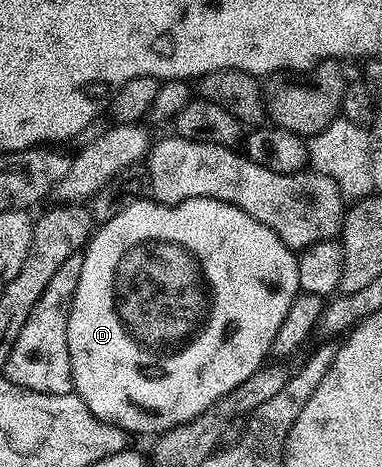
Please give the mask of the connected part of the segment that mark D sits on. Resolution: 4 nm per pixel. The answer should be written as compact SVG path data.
M208 197L189 199L176 205L163 205L154 199L137 200L113 215L113 219L102 222L92 232L82 255L81 279L77 282L77 295L73 295L67 328L71 383L74 392L79 394L85 407L89 407L97 419L121 427L129 435L158 435L166 429L191 421L204 413L210 405L217 403L217 399L229 395L233 387L245 383L253 371L264 368L268 360L266 357L271 353L273 339L277 339L277 330L281 328L281 322L293 299L301 292L297 279L297 257L292 249L281 243L281 239L269 227L245 215L245 211Z

